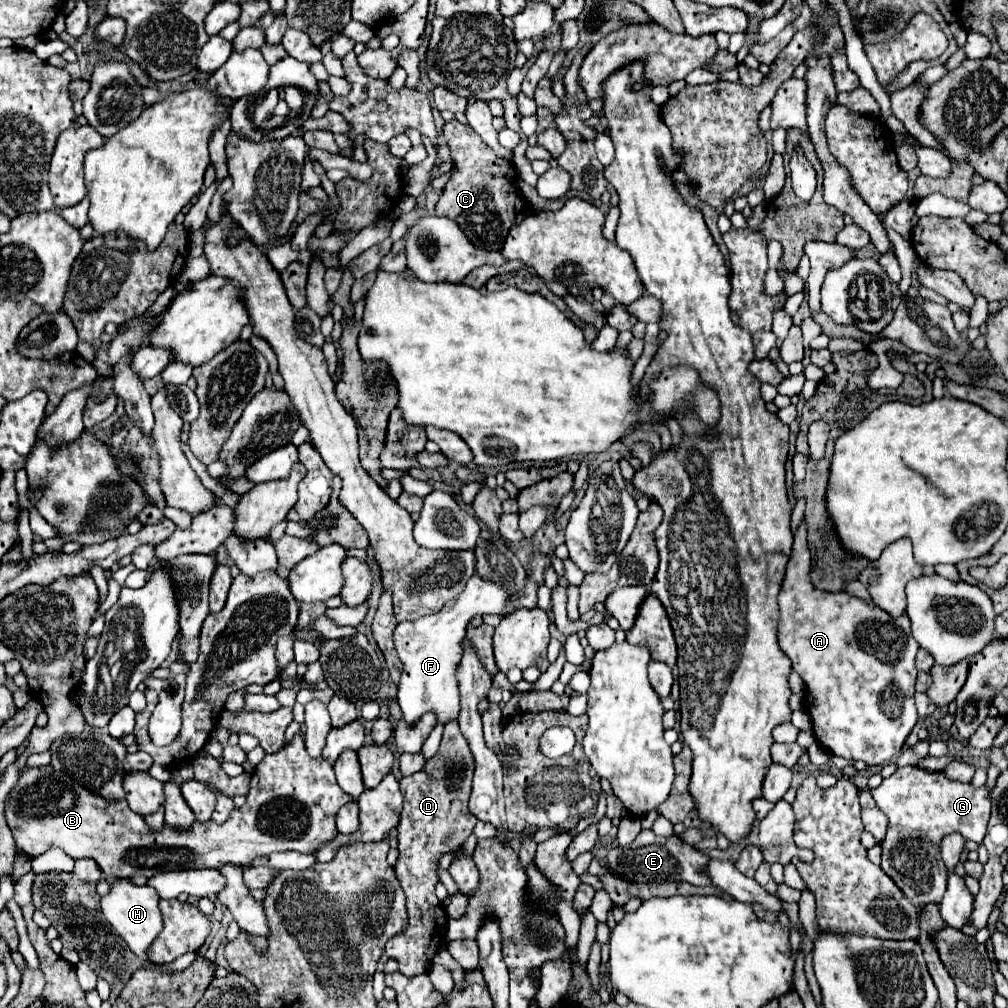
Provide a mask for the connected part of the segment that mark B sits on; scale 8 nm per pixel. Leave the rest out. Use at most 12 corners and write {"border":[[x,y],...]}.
{"border":[[300,734],[224,824],[154,832],[52,766],[4,806],[16,848],[106,876],[314,854],[352,802]]}

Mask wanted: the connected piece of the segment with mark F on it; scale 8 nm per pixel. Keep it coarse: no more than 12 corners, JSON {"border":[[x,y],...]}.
{"border":[[532,552],[518,596],[472,576],[438,614],[400,622],[398,702],[458,718],[456,670],[474,616],[536,608],[554,554]]}

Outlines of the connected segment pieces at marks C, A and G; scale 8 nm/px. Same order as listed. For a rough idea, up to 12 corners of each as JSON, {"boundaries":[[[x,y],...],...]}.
{"boundaries":[[[444,124],[454,172],[436,216],[500,250],[532,212],[518,172],[470,126]],[[804,520],[778,642],[828,752],[894,762],[918,722],[918,642],[810,582]],[[898,768],[870,790],[888,818],[880,868],[940,902],[952,832],[982,844],[986,786]]]}

